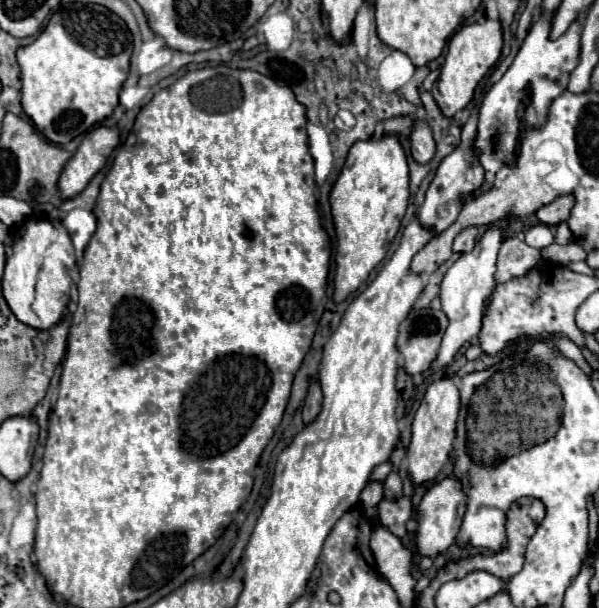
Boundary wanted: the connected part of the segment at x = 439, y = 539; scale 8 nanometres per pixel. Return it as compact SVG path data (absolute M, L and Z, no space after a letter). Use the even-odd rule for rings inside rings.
M445 477L443 481L435 483L421 499L415 515L419 521L417 527L417 535L415 535L415 543L419 547L421 555L429 555L435 557L437 553L445 551L457 537L459 527L461 527L461 519L465 517L465 507L467 507L467 495L461 487L461 481L453 479L453 477Z

